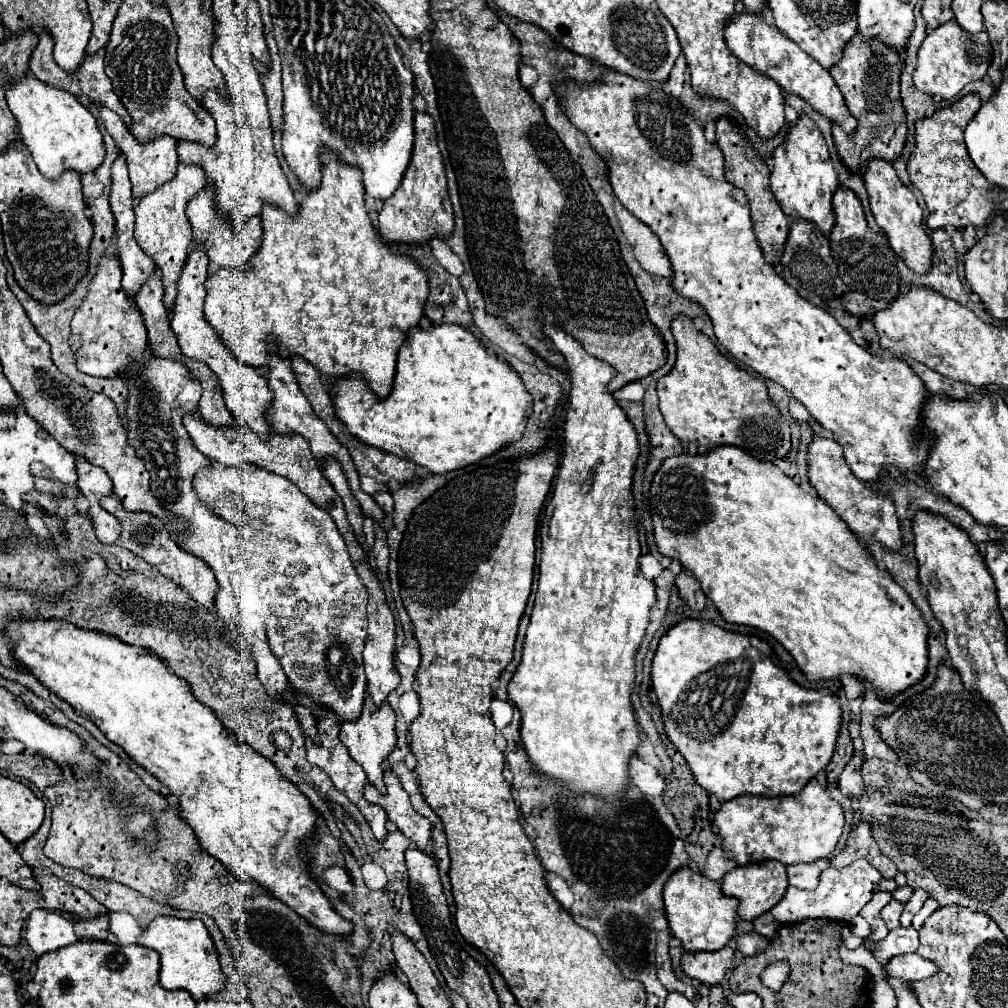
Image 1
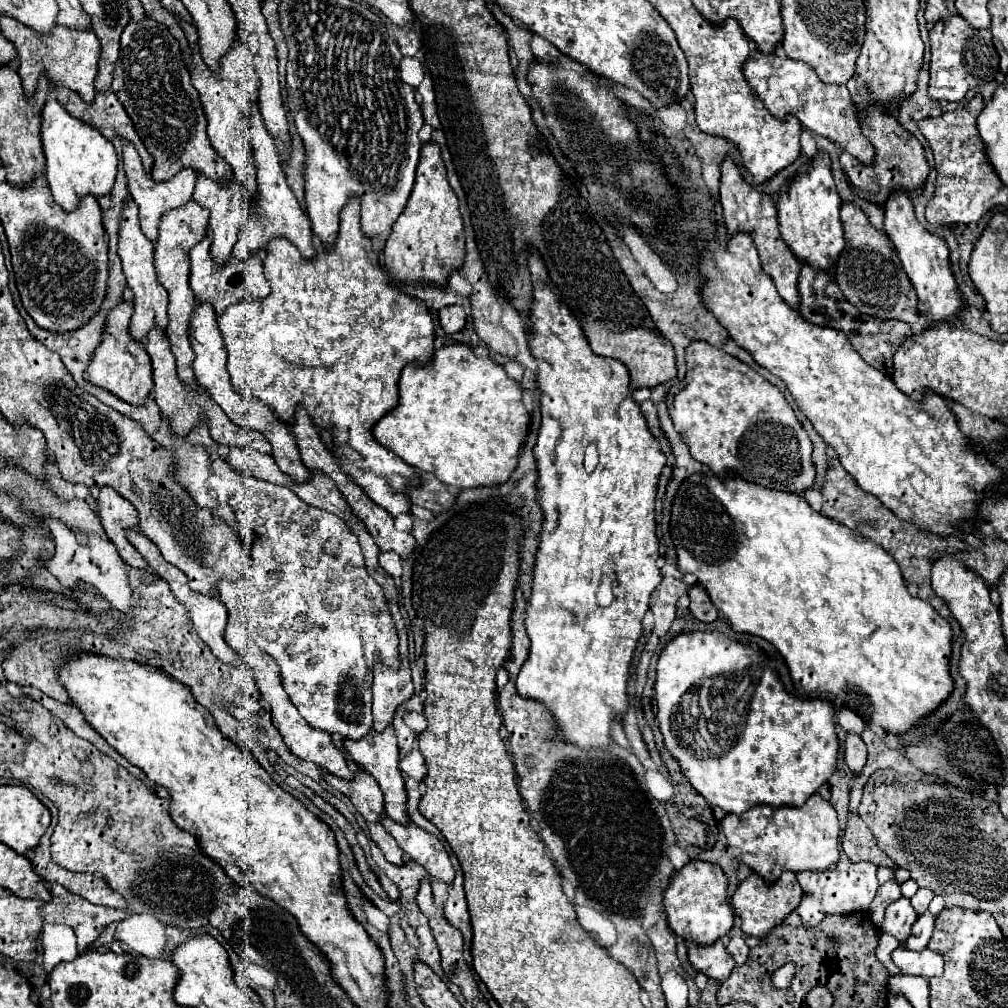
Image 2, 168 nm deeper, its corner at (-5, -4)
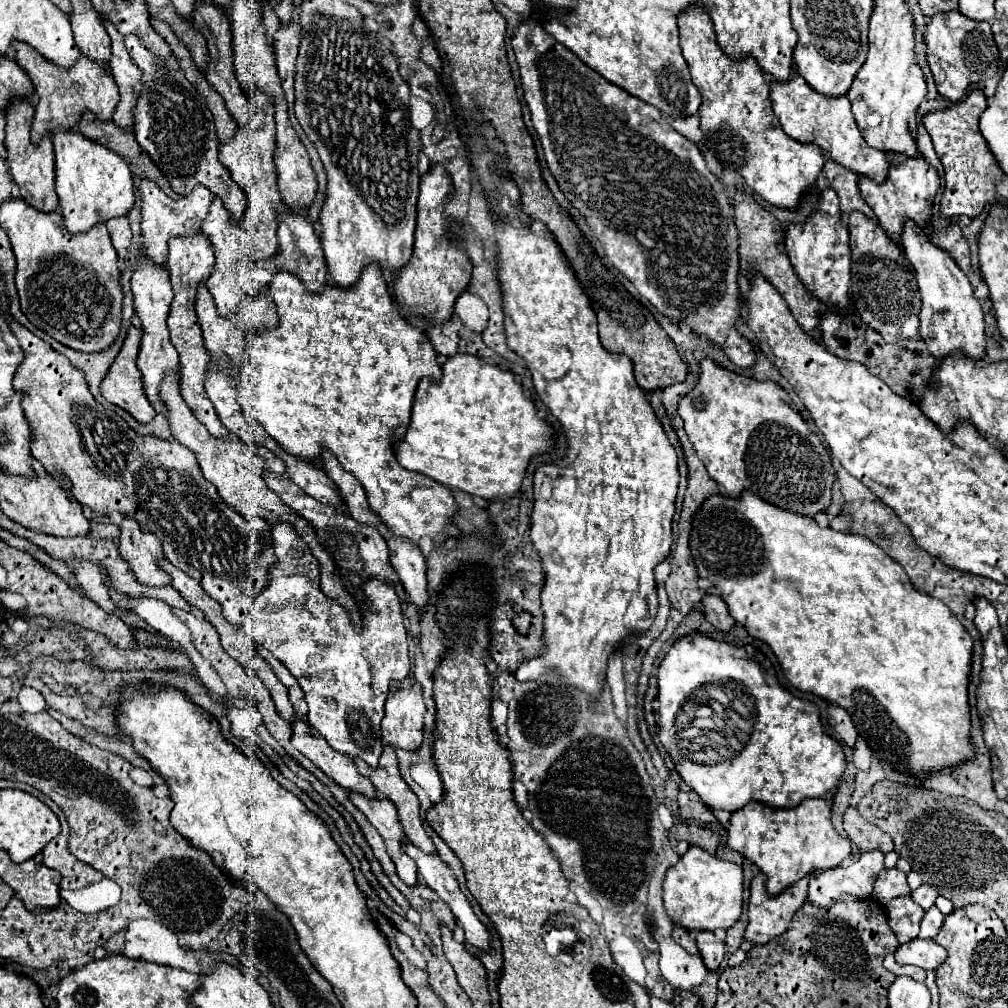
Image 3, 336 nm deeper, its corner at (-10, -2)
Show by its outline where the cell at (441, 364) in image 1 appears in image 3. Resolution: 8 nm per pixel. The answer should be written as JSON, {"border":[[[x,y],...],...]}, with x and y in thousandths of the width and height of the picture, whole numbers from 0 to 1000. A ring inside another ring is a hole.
{"border":[[[452,351],[452,355],[444,355],[438,363],[438,377],[417,377],[403,433],[391,440],[391,446],[397,462],[417,468],[442,484],[458,486],[480,496],[504,496],[516,488],[526,456],[532,450],[548,446],[550,440],[548,425],[542,417],[534,415],[528,397],[520,393],[520,385],[508,369],[498,369],[492,363],[480,361],[476,355],[464,355],[464,351]]]}

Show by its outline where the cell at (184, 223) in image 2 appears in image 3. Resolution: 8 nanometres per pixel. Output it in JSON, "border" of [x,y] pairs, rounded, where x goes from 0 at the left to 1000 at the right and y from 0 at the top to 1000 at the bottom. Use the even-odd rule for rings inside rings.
{"border":[[[194,232],[190,236],[171,236],[165,264],[167,264],[171,288],[173,288],[173,298],[169,302],[169,313],[167,313],[167,325],[169,325],[169,337],[179,351],[179,391],[185,397],[185,401],[190,405],[192,413],[206,425],[206,429],[210,429],[214,435],[226,435],[228,429],[218,419],[202,387],[202,377],[204,377],[208,355],[206,355],[206,347],[202,347],[202,335],[198,331],[198,321],[194,319],[194,312],[192,312],[196,284],[212,268],[210,244],[206,238],[202,238],[202,232]]]}

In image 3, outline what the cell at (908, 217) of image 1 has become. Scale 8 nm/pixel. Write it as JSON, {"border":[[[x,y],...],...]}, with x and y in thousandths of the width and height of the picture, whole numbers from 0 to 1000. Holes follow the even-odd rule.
{"border":[[[905,218],[899,220],[895,230],[895,246],[909,268],[909,278],[915,294],[913,308],[913,333],[919,339],[921,349],[933,359],[948,349],[958,351],[966,357],[978,355],[978,333],[976,333],[976,312],[972,300],[964,292],[964,284],[958,272],[948,264],[940,250],[929,246],[917,228]]]}

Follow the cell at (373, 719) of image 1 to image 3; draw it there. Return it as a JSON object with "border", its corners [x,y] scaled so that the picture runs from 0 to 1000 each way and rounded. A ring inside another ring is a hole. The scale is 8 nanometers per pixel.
{"border":[[[383,740],[383,742],[381,742],[381,746],[379,746],[379,750],[377,750],[377,760],[375,760],[373,764],[369,764],[367,760],[361,760],[361,756],[357,756],[357,754],[351,754],[351,758],[353,758],[355,766],[371,778],[371,782],[377,786],[377,790],[379,790],[379,792],[383,792],[383,794],[391,796],[391,800],[395,802],[397,815],[401,817],[403,831],[405,831],[405,833],[407,833],[413,841],[417,841],[419,845],[423,845],[423,847],[435,847],[435,845],[433,845],[433,839],[429,837],[429,833],[425,831],[425,827],[423,827],[423,825],[421,825],[421,821],[419,821],[419,812],[417,812],[417,796],[415,796],[413,788],[405,782],[405,778],[399,774],[397,766],[395,766],[393,744],[389,744],[387,740]]]}

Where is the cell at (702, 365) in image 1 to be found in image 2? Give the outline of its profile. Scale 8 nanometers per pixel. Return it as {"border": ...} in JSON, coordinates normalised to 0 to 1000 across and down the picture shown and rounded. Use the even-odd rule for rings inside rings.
{"border":[[[688,337],[680,347],[680,357],[684,369],[680,371],[678,381],[662,391],[662,403],[670,427],[674,429],[676,437],[684,442],[686,452],[701,460],[711,472],[729,470],[755,482],[791,490],[795,490],[799,484],[805,484],[809,474],[805,458],[807,440],[797,423],[791,419],[775,387],[761,379],[757,373],[753,373],[749,367],[745,367],[739,359],[721,353],[719,349],[701,341],[699,337]]]}

